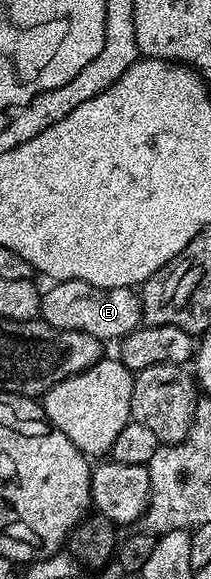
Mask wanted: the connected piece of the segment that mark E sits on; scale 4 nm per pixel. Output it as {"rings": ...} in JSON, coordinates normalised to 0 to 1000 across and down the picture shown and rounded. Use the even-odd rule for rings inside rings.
{"rings":[[[294,482],[242,494],[204,504],[190,544],[275,568],[384,572],[479,589],[564,589],[668,563],[664,513],[621,496],[436,496],[384,482]]]}

